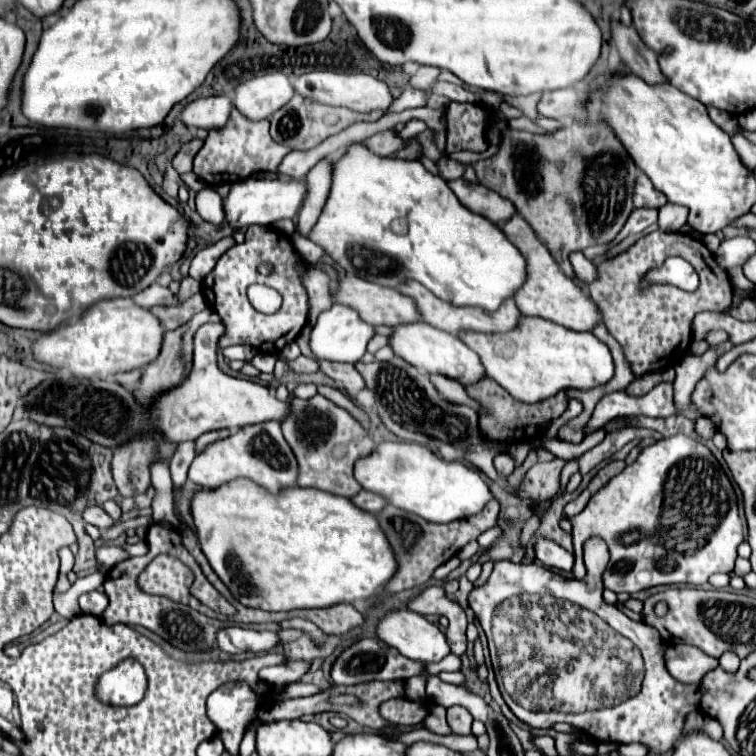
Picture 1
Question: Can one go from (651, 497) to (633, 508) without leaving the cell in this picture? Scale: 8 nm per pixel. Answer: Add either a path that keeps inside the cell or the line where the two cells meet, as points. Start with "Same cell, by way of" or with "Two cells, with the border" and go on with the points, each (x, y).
Same cell, by way of (638, 495)

